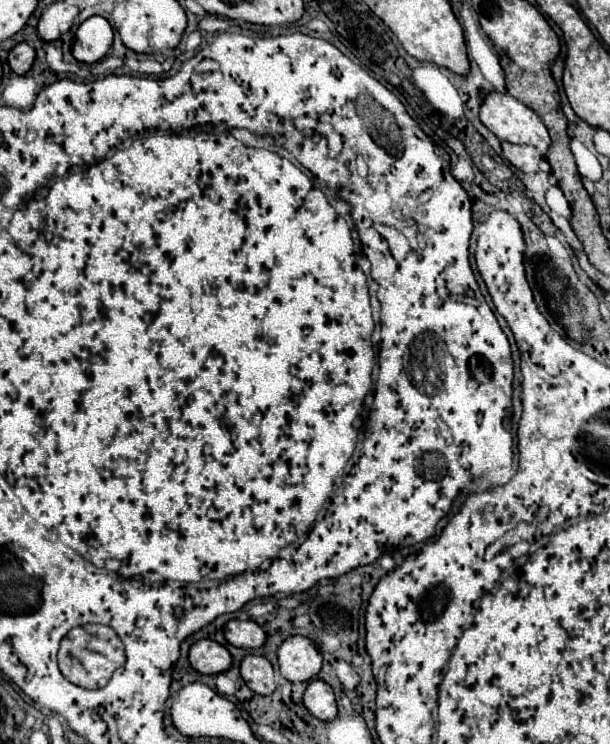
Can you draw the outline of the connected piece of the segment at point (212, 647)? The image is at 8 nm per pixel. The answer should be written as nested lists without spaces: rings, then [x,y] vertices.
[[[199,639],[189,649],[189,663],[199,673],[221,673],[231,665],[229,651],[211,639]]]

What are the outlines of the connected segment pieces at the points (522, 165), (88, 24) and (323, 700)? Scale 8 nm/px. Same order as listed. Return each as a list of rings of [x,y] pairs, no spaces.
[[[503,141],[501,147],[503,147],[503,157],[511,165],[521,169],[523,173],[535,173],[537,171],[537,165],[541,161],[541,153],[533,145],[517,145],[517,143]]]
[[[89,17],[75,31],[73,57],[81,63],[97,63],[103,59],[113,43],[113,29],[105,17]]]
[[[313,679],[305,693],[303,693],[303,705],[307,707],[307,711],[311,715],[315,715],[317,719],[333,719],[337,715],[337,707],[335,707],[335,697],[331,687],[321,681],[321,679]]]

